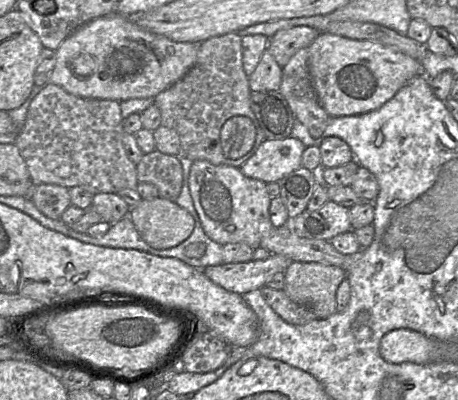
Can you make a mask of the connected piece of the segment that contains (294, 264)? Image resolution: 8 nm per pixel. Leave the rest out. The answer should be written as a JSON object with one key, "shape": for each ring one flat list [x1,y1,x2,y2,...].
{"shape":[[292,261,285,270,284,291,294,302,313,310,317,319,336,312,336,292,346,271,321,262]]}

